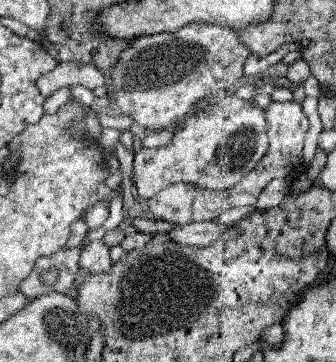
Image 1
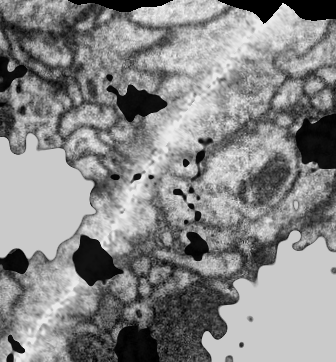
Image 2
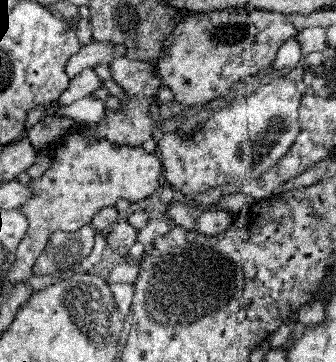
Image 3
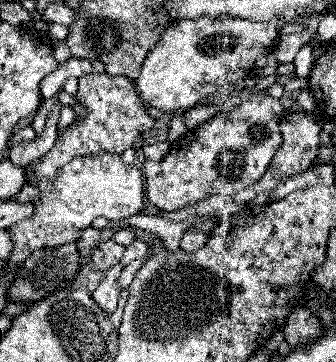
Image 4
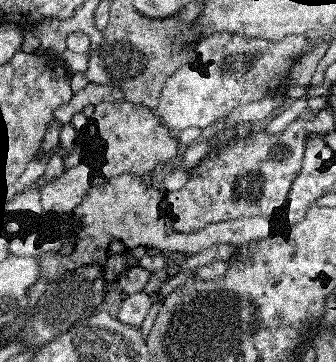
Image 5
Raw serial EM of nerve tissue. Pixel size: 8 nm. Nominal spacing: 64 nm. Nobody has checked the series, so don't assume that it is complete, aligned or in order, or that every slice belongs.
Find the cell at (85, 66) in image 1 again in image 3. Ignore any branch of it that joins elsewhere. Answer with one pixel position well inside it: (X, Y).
(91, 56)

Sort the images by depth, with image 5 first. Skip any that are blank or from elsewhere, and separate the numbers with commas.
5, 4, 3, 2, 1

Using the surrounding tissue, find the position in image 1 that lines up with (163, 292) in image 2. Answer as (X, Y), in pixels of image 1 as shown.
(137, 263)

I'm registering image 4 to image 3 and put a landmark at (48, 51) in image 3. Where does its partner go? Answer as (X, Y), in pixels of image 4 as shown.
(23, 70)

